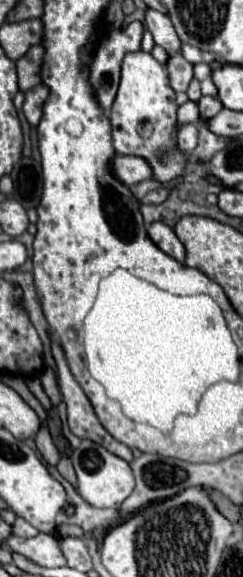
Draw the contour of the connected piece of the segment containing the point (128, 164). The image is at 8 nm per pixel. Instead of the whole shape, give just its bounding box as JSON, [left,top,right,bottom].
[110,154,154,186]

